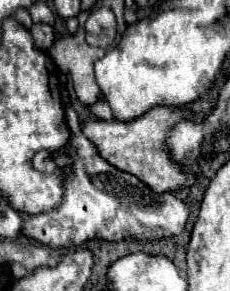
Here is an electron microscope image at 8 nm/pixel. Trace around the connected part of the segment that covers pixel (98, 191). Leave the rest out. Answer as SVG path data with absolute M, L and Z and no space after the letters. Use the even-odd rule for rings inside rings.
M63 89L63 99L65 99L65 103L67 103L67 125L71 125L71 133L73 133L73 137L71 137L71 147L67 147L69 151L71 151L71 155L75 157L75 161L73 161L73 175L71 175L71 179L67 181L67 189L65 189L65 195L63 195L63 201L61 201L61 205L59 205L59 209L55 209L55 211L49 211L49 213L41 213L41 215L25 215L25 213L21 213L23 217L27 217L27 233L23 233L23 235L27 235L27 237L31 237L31 239L35 239L35 241L41 241L43 245L47 245L47 247L53 247L53 249L57 249L57 247L79 247L79 245L83 245L85 241L89 241L89 239L105 239L105 241L137 241L137 243L145 243L145 241L159 241L159 239L169 239L169 237L175 237L175 235L181 235L181 231L185 229L185 225L187 225L187 217L189 217L189 205L185 203L185 201L181 201L177 195L173 195L173 193L155 193L149 185L145 185L141 179L137 179L135 175L131 175L131 173L125 173L125 171L119 171L117 167L113 167L111 163L107 163L101 155L99 155L99 151L97 151L97 147L83 135L83 131L81 131L81 125L79 125L79 119L77 119L77 113L75 113L75 109L69 105L69 95L67 95L67 91Z

